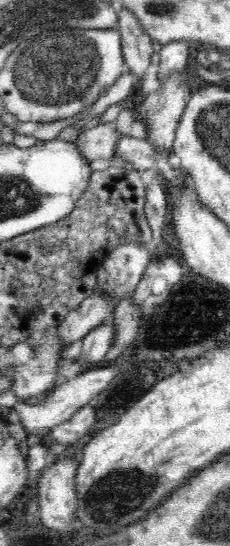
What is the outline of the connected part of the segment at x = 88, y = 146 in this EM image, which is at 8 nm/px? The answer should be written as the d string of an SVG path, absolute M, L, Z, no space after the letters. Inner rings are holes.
M115 121L99 123L91 129L84 129L75 141L75 146L88 162L98 159L106 161L115 155L120 136Z

